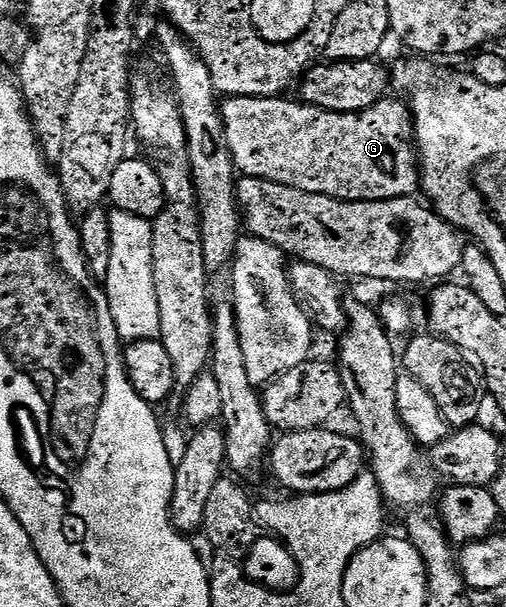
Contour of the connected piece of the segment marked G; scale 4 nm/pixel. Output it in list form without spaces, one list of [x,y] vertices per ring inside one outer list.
[[[284,95],[230,97],[219,106],[220,121],[224,125],[223,148],[243,176],[261,177],[339,201],[385,201],[412,197],[417,192],[418,157],[410,144],[412,118],[403,100],[385,99],[357,113],[330,113],[317,105],[306,105],[303,100],[287,101],[286,98]]]

